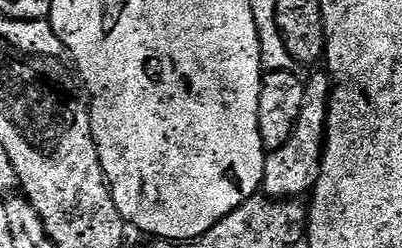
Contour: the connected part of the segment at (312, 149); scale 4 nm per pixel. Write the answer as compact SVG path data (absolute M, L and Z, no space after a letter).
M328 73L313 74L305 82L305 95L303 96L302 111L299 112L298 122L287 138L287 142L278 150L268 151L265 160L265 171L261 185L264 193L271 198L296 198L308 195L316 186L321 171L321 161L325 155L325 125L329 115L329 96L331 93L331 79Z

